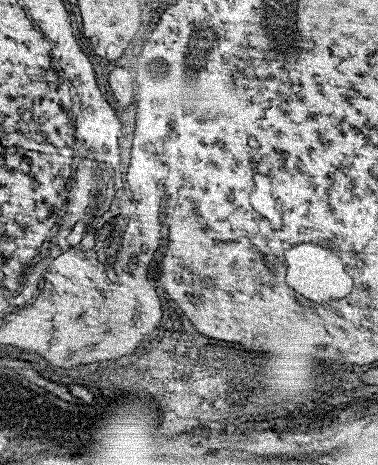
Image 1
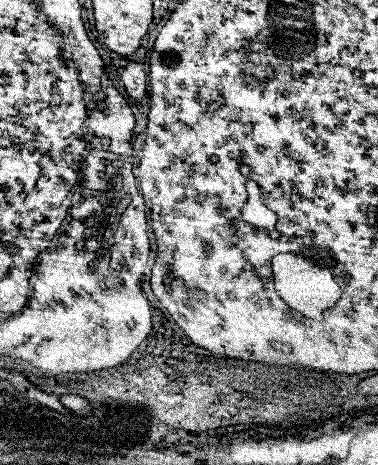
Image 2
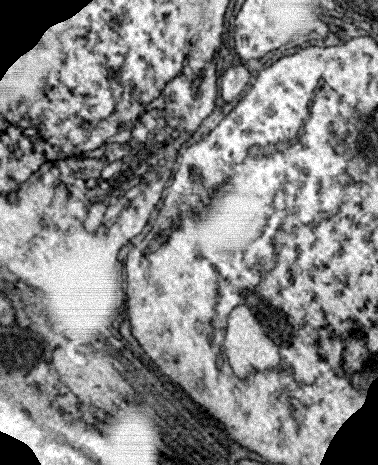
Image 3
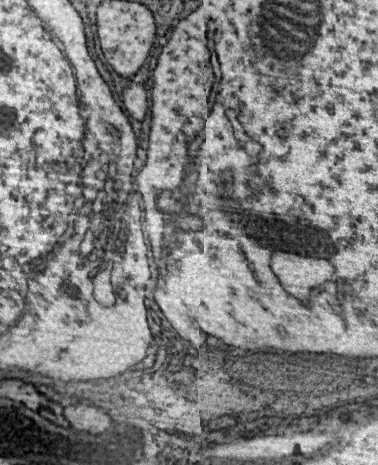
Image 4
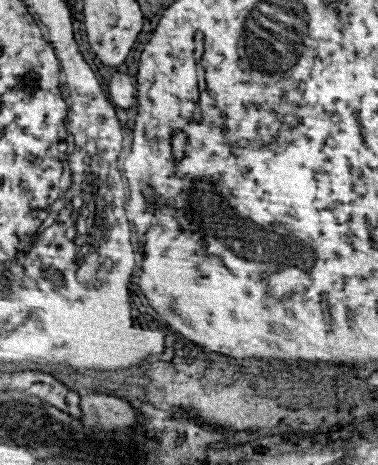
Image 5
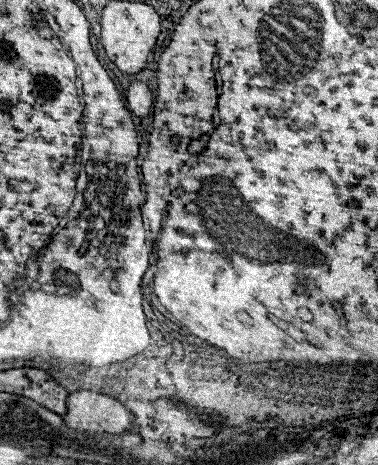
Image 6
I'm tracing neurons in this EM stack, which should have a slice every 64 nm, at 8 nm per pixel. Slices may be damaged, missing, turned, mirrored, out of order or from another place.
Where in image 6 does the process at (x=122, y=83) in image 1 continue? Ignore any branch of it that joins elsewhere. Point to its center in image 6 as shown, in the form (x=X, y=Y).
(x=139, y=95)

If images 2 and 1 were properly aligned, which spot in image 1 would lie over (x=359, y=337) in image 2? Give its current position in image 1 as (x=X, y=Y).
(x=371, y=328)

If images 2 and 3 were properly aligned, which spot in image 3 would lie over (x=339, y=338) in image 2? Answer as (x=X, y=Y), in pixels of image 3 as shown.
(x=246, y=407)

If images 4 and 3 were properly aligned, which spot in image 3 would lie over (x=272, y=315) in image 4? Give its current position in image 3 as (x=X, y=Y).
(x=199, y=358)

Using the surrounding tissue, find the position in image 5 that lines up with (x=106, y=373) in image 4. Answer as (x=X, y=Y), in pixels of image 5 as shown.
(x=122, y=364)

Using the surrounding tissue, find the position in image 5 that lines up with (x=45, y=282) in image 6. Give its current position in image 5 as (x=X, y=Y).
(x=29, y=279)

